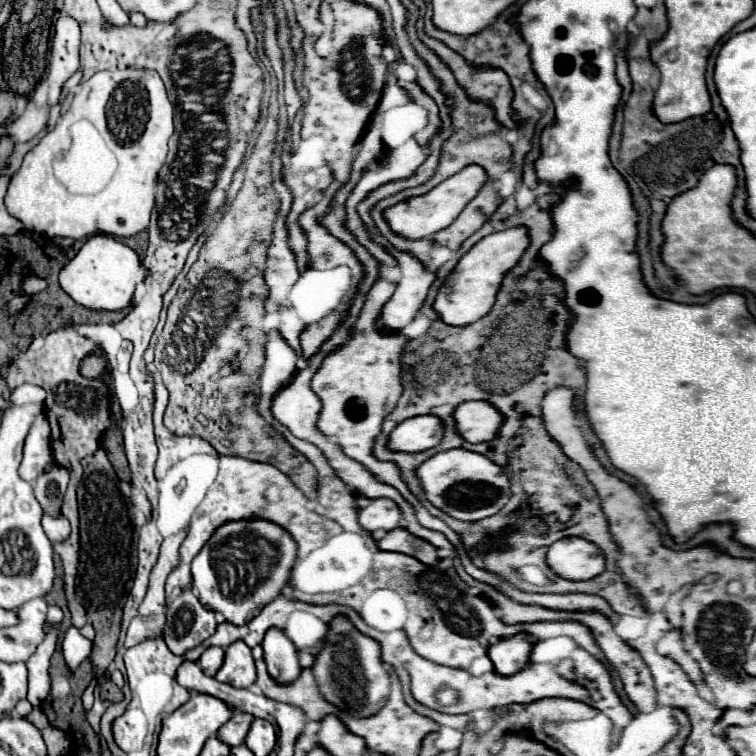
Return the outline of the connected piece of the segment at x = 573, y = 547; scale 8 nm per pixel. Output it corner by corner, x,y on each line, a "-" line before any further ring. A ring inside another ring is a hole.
563,538
551,544
545,562
553,574
565,580
589,580
605,568
603,554
595,544
579,538

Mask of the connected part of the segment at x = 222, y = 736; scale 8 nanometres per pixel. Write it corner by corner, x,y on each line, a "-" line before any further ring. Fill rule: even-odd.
243,712
239,716
231,716
229,722
223,724
223,728
219,728
217,738
231,748
243,744
245,736
247,736
247,728
251,726
251,720
253,720
253,716
247,716

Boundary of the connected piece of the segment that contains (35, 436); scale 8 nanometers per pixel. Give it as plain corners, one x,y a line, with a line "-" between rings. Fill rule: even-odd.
41,414
39,420
31,426
31,432
25,440
23,460
19,466
19,476
27,482
33,482
39,474
43,474
43,468
51,460
51,428
47,424
47,418

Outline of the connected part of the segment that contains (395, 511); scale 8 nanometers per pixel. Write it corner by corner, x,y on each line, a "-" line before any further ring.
371,500
365,508
359,510
357,514
359,524
367,532
377,532
377,530
393,530
397,528
401,520
401,512
393,500

